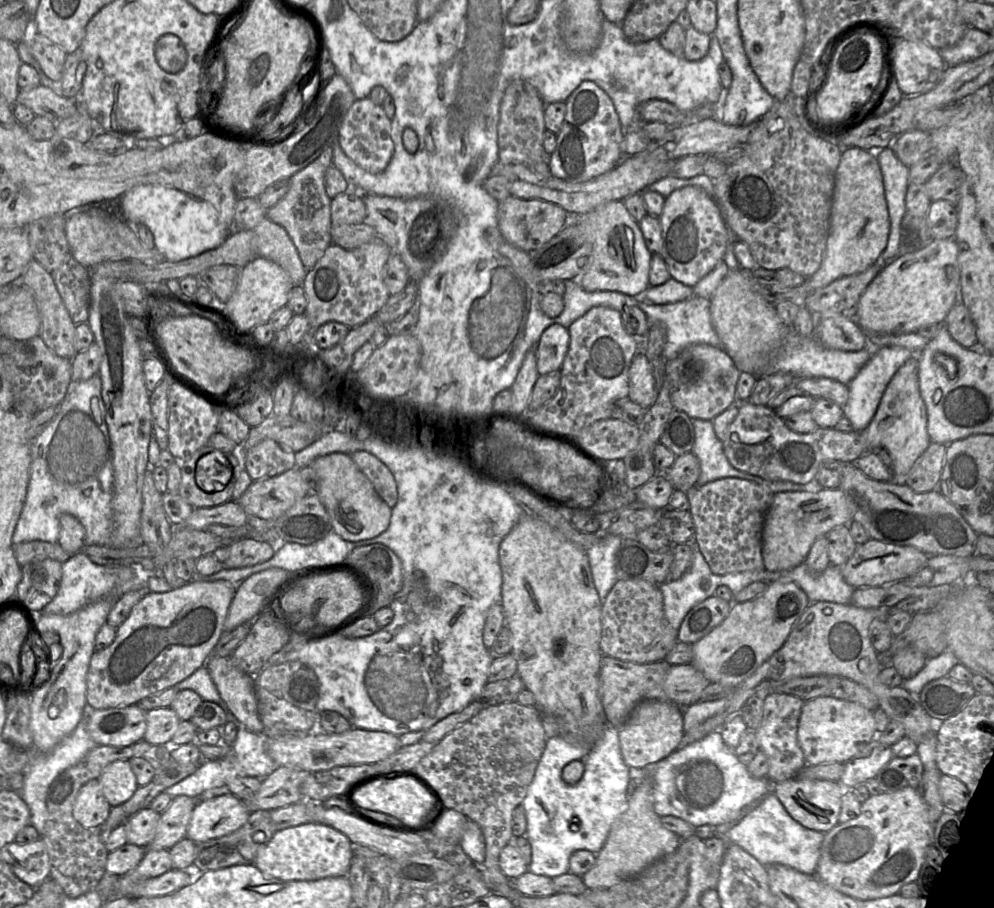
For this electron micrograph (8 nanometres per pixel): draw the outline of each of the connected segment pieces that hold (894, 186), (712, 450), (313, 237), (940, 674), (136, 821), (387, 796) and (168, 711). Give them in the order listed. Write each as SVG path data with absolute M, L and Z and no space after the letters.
M891 148L877 150L875 153L883 177L890 220L887 246L877 262L885 265L901 253L901 222L906 212L909 168L897 158Z
M694 418L692 423L695 442L691 452L699 459L701 467L701 472L696 482L697 486L731 477L752 481L769 489L774 494L803 490L803 485L800 484L790 481L770 481L734 468L725 455L723 442L716 435L713 422Z
M327 147L311 164L290 178L285 196L267 210L267 217L282 226L297 248L300 259L308 270L324 255L331 239L331 200L325 189L325 172L333 164L332 147Z
M946 651L935 658L928 659L918 674L910 679L905 679L902 687L914 699L919 700L921 691L928 683L948 676L950 670L957 664L961 664L958 658L952 652Z
M150 807L143 808L131 815L125 822L127 843L148 848L152 842L161 814Z
M409 777L390 781L378 780L367 784L356 791L354 799L362 807L397 817L416 829L427 828L439 813L439 807L429 791L418 781Z
M170 707L148 710L143 740L152 745L170 745L180 721L178 715Z

